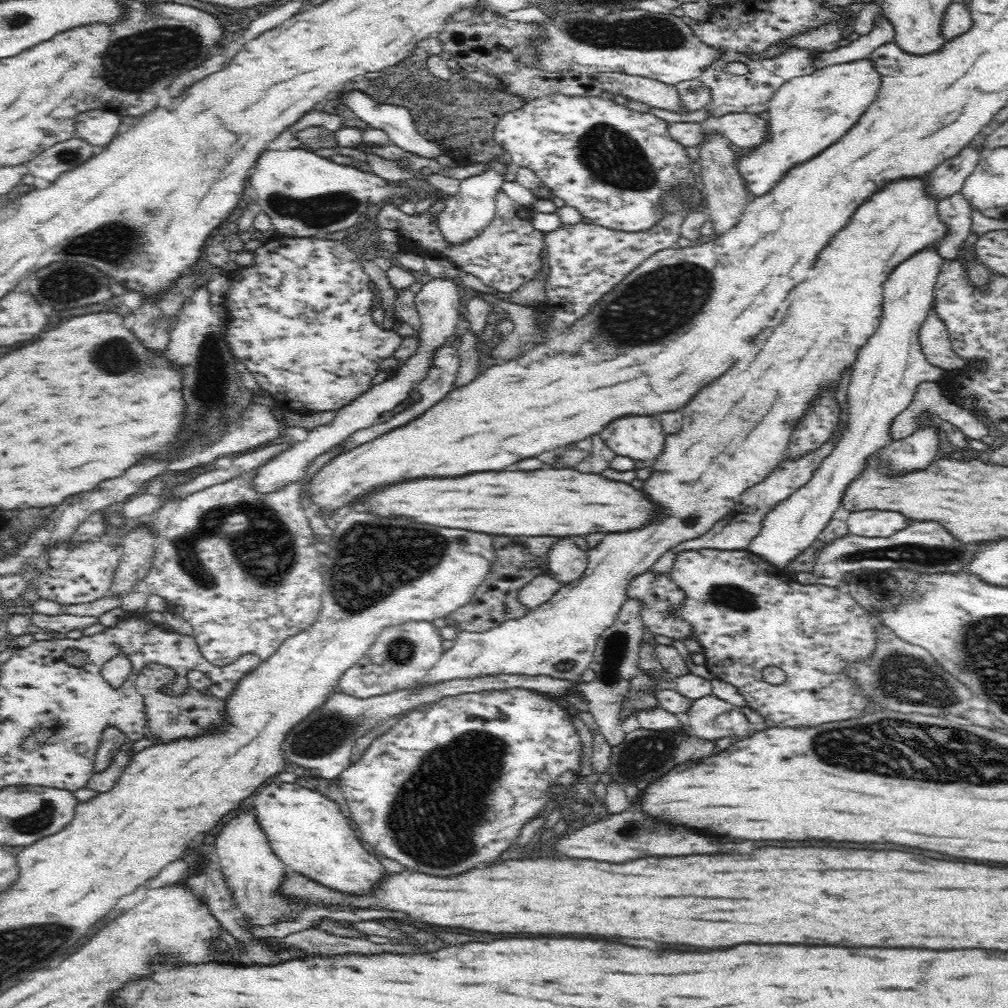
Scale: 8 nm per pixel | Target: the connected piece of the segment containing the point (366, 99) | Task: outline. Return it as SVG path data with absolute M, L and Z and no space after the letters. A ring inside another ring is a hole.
M356 90L346 93L345 96L339 97L339 102L348 106L360 120L364 120L366 124L370 125L369 129L380 129L388 135L389 143L418 156L418 158L428 158L428 160L434 160L439 156L444 155L444 150L436 142L430 142L426 138L420 136L417 131L416 124L412 120L411 114L407 108L395 105L384 104L372 100L369 96L366 96L363 92L356 92Z

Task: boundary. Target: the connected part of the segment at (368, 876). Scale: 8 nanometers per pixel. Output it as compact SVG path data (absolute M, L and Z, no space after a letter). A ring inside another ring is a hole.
M271 780L262 783L252 794L252 808L255 821L265 834L272 852L290 870L308 875L338 890L364 890L364 886L368 886L368 882L372 882L372 878L376 878L376 874L382 870L382 866L374 862L372 854L364 850L362 844L365 843L358 836L352 822L344 817L338 804L324 795L323 790L310 790L296 782Z

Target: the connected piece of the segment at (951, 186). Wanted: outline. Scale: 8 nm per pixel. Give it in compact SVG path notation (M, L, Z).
M966 147L958 155L944 159L922 177L923 192L938 199L956 194L965 176L983 154L975 148Z

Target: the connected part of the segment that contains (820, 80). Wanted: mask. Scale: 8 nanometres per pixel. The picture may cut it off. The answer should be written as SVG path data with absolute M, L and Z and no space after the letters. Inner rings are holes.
M871 57L818 67L811 73L796 75L781 84L765 110L769 124L768 140L749 155L738 157L739 171L750 195L764 194L788 167L819 153L824 150L824 147L840 138L840 135L844 134L868 110L867 106L877 97L880 85L880 71L876 69Z

